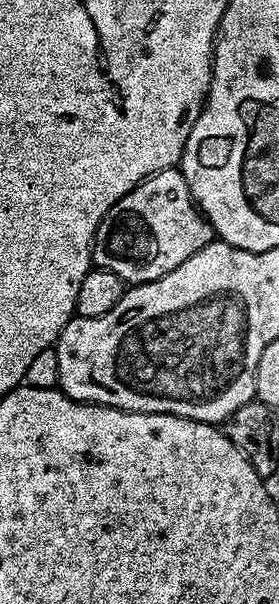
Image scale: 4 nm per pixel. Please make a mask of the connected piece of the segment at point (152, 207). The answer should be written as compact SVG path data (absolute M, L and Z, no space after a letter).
M179 167L167 168L154 173L153 176L147 176L105 214L92 243L92 262L95 267L118 274L118 278L122 278L125 285L135 286L170 274L170 270L182 266L186 258L198 254L198 250L213 243L213 240L212 226L193 202L190 190L186 186L186 178Z

